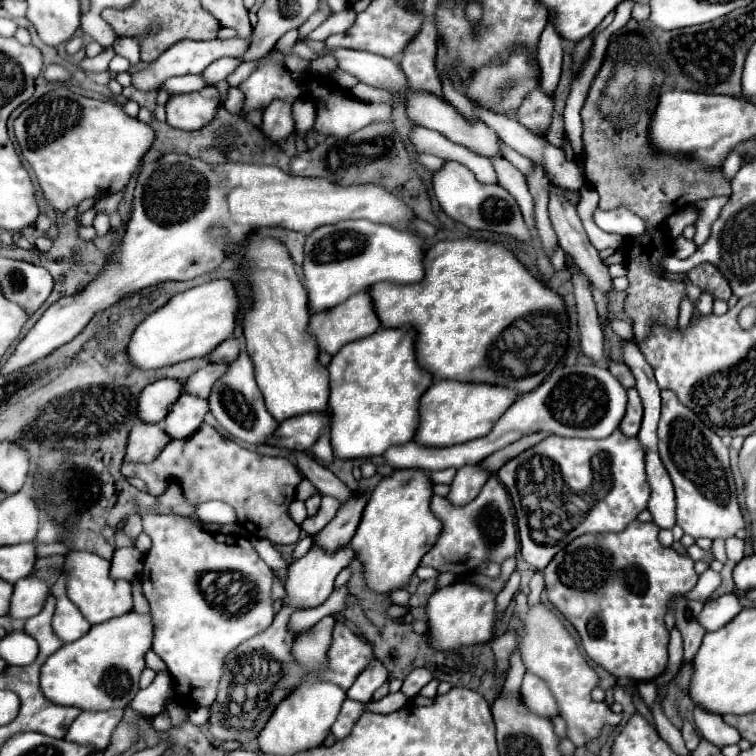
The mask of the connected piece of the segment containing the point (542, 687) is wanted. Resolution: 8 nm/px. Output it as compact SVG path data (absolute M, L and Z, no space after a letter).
M529 672L525 674L523 684L521 684L521 696L523 696L523 700L525 700L525 706L527 706L531 712L541 714L541 716L549 716L549 718L559 716L557 702L555 702L555 698L553 698L553 694L549 694L547 684L541 682L541 678L531 676Z

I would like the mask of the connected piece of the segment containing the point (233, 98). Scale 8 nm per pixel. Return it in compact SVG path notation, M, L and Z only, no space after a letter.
M229 88L227 96L225 96L225 100L223 100L223 106L225 106L229 112L233 112L233 114L241 114L241 112L243 112L243 110L241 110L241 106L243 106L243 94L241 94L241 90L239 90L239 88Z

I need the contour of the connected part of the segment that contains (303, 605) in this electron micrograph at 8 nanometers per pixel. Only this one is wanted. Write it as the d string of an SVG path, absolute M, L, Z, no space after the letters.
M313 544L311 550L303 558L295 560L289 566L289 580L287 580L287 586L285 586L287 588L287 598L283 602L295 606L295 610L307 610L307 608L315 608L315 606L323 604L333 590L335 576L343 568L347 568L355 560L355 556L357 554L349 544L343 546L341 550L333 550L333 552L327 552L323 546Z

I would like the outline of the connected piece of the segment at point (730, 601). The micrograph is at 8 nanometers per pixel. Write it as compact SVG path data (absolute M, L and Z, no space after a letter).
M727 592L715 600L705 602L703 612L699 614L699 622L705 630L713 632L731 622L741 612L741 602L737 600L737 592Z

